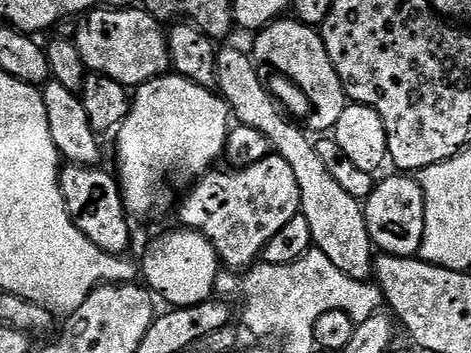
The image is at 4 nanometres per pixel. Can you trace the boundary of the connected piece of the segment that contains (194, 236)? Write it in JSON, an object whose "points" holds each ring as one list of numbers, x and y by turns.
{"points":[[175,227,172,233,161,234,144,251,141,273,142,269,142,280,156,298,164,297,168,306,184,309,190,305,200,305,214,294,214,280,221,272,221,262,213,243,204,233,186,227]]}

